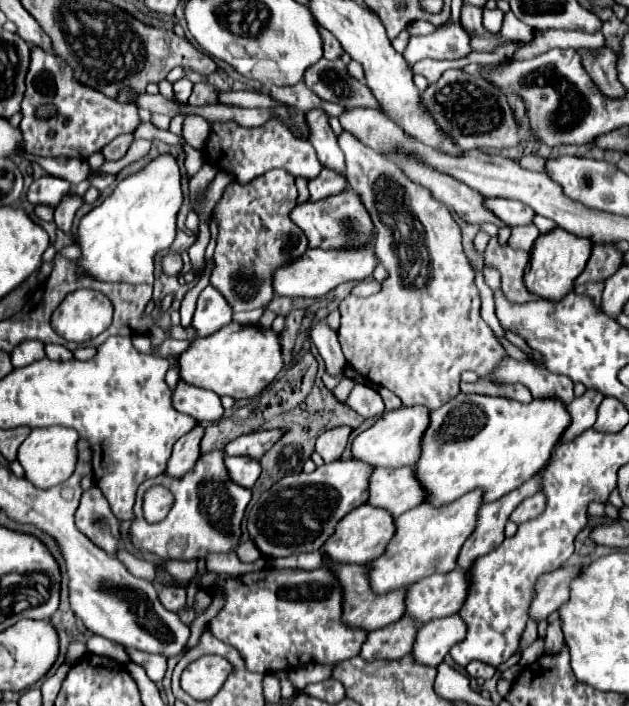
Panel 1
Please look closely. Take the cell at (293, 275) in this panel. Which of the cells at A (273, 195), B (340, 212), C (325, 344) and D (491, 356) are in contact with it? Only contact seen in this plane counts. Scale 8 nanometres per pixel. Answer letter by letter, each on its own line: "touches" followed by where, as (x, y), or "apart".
A: touches (282, 266)
B: touches (338, 248)
C: apart
D: touches (375, 253)

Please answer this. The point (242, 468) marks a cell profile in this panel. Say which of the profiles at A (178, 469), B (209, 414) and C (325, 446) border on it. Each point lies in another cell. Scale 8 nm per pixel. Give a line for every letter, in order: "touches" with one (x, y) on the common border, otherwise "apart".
A: apart
B: apart
C: apart

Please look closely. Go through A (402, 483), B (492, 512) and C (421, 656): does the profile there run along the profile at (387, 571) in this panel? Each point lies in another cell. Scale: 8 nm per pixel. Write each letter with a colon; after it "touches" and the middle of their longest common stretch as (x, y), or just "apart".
A: touches (409, 509)
B: touches (469, 535)
C: apart

